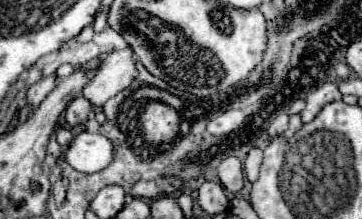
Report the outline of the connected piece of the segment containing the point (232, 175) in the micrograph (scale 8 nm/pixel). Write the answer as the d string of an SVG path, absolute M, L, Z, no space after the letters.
M237 157L223 159L221 165L217 167L217 173L219 173L221 185L225 189L229 189L231 193L239 193L243 189L245 175L243 175L243 165L241 165L241 161Z

